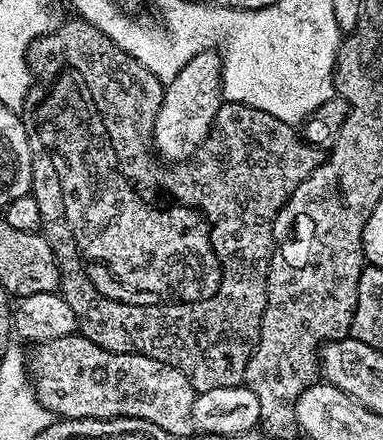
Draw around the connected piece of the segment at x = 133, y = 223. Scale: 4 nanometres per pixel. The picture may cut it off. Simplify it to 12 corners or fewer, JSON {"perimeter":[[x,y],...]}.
{"perimeter":[[113,154],[59,172],[67,228],[102,298],[207,300],[200,210],[160,210]]}

